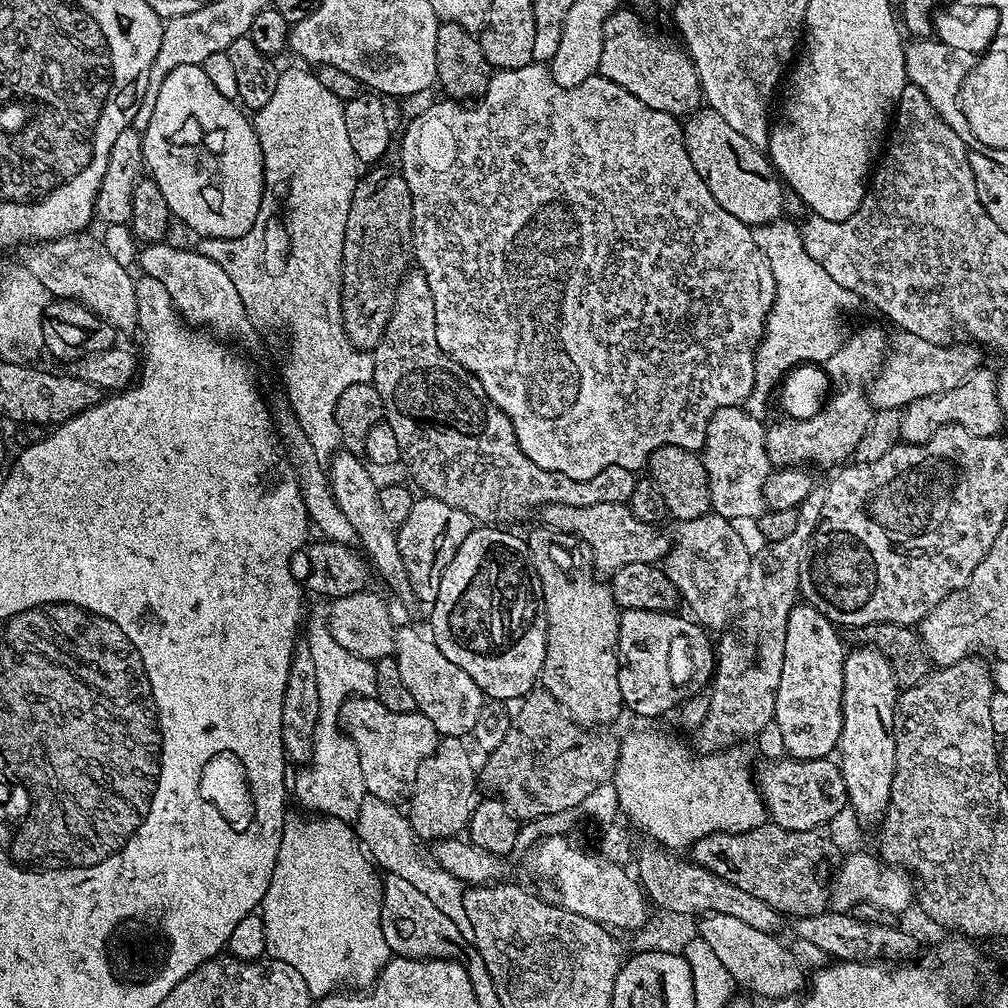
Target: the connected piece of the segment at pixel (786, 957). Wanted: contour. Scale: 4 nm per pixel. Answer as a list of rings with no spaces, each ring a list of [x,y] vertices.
[[[713,912],[707,913],[700,922],[698,936],[714,950],[715,957],[729,971],[735,983],[740,986],[745,984],[749,993],[757,992],[760,996],[779,998],[795,996],[805,987],[806,972],[804,976],[799,962],[792,957],[791,950],[786,945],[779,944],[773,933],[754,930],[754,926],[738,918],[729,918],[726,914]]]

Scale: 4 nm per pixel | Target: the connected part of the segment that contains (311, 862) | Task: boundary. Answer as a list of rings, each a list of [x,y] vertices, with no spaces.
[[[308,814],[305,820],[300,816],[285,819],[274,874],[258,909],[266,926],[267,955],[294,966],[314,998],[333,995],[339,984],[344,990],[367,989],[376,983],[376,975],[390,959],[380,921],[383,893],[381,873],[364,851],[351,823],[319,814]]]

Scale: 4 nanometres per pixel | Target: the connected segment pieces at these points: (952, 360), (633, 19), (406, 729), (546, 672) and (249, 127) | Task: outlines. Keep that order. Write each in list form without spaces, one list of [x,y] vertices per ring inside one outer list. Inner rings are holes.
[[[897,331],[895,335],[891,337],[884,364],[866,388],[868,402],[873,409],[898,408],[902,410],[907,404],[923,396],[940,396],[946,390],[961,384],[981,367],[981,349],[975,343],[935,344],[926,342],[926,338],[918,338],[909,332]]]
[[[621,6],[610,18],[606,18],[604,37],[602,38],[602,58],[599,75],[610,82],[622,86],[634,98],[638,98],[650,110],[665,112],[677,118],[687,118],[701,107],[704,91],[700,88],[700,79],[692,57],[683,47],[675,48],[644,29],[644,24],[631,7]]]
[[[351,696],[340,711],[340,726],[360,755],[365,793],[394,805],[411,793],[423,760],[437,753],[438,735],[430,719],[420,711],[394,714],[372,696]]]
[[[536,526],[526,536],[528,557],[542,582],[542,598],[546,606],[546,658],[542,662],[539,683],[559,702],[568,717],[583,728],[603,729],[616,720],[624,708],[622,690],[618,690],[618,626],[621,608],[612,597],[611,587],[599,580],[592,551],[578,538],[562,534],[553,528]]]
[[[198,64],[178,66],[178,70],[170,70],[170,74],[166,74],[166,82],[162,82],[162,86],[158,86],[158,98],[154,102],[154,106],[150,109],[150,122],[142,130],[144,168],[151,180],[158,182],[158,190],[162,190],[162,195],[166,198],[166,206],[172,211],[173,217],[177,221],[184,223],[192,234],[210,240],[214,238],[233,240],[249,232],[258,218],[258,210],[264,197],[264,159],[262,158],[262,150],[256,137],[256,129],[253,121],[249,117],[248,120],[244,117],[246,115],[245,109],[235,99],[232,99],[233,101],[227,100],[216,89],[215,82],[203,72],[204,70]]]

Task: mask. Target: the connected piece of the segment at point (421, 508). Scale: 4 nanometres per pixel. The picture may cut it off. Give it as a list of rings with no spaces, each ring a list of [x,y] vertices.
[[[421,495],[413,499],[410,515],[406,522],[396,528],[396,537],[402,563],[406,566],[406,578],[410,578],[412,595],[417,601],[420,599],[424,606],[432,605],[438,598],[442,574],[446,574],[446,566],[450,566],[454,554],[458,554],[458,546],[466,542],[473,527],[474,521],[470,514],[454,506],[446,506],[446,502],[438,498]]]

